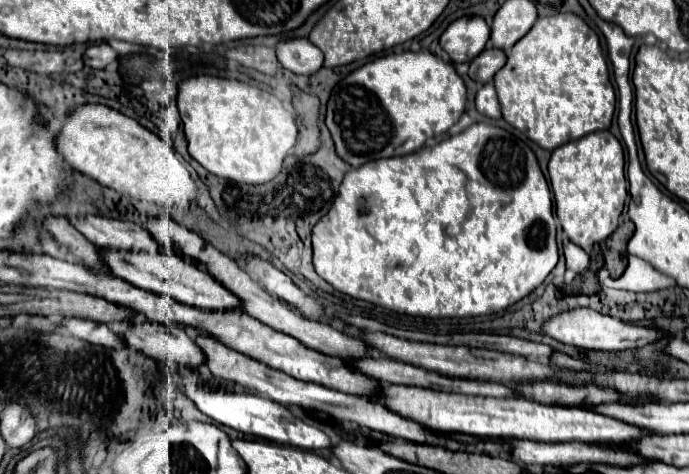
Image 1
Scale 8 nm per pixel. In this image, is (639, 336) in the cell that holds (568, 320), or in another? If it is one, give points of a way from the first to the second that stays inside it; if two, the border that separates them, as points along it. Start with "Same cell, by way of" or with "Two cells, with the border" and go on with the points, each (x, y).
Same cell, by way of (603, 333)

